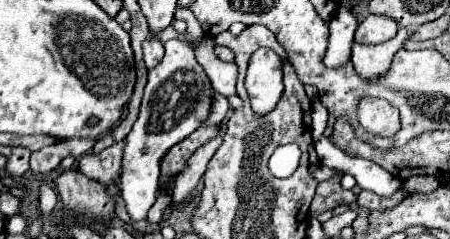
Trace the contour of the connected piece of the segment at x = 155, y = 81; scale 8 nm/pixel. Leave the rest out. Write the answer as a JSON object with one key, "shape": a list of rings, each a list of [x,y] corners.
{"shape":[[[171,39],[165,45],[165,57],[161,63],[149,71],[145,85],[145,95],[131,133],[127,135],[127,147],[123,157],[123,175],[121,175],[121,193],[127,205],[131,221],[145,221],[151,205],[157,201],[157,179],[159,179],[159,161],[167,149],[187,135],[191,135],[201,123],[209,117],[213,107],[213,87],[197,63],[193,49],[179,41]]]}

